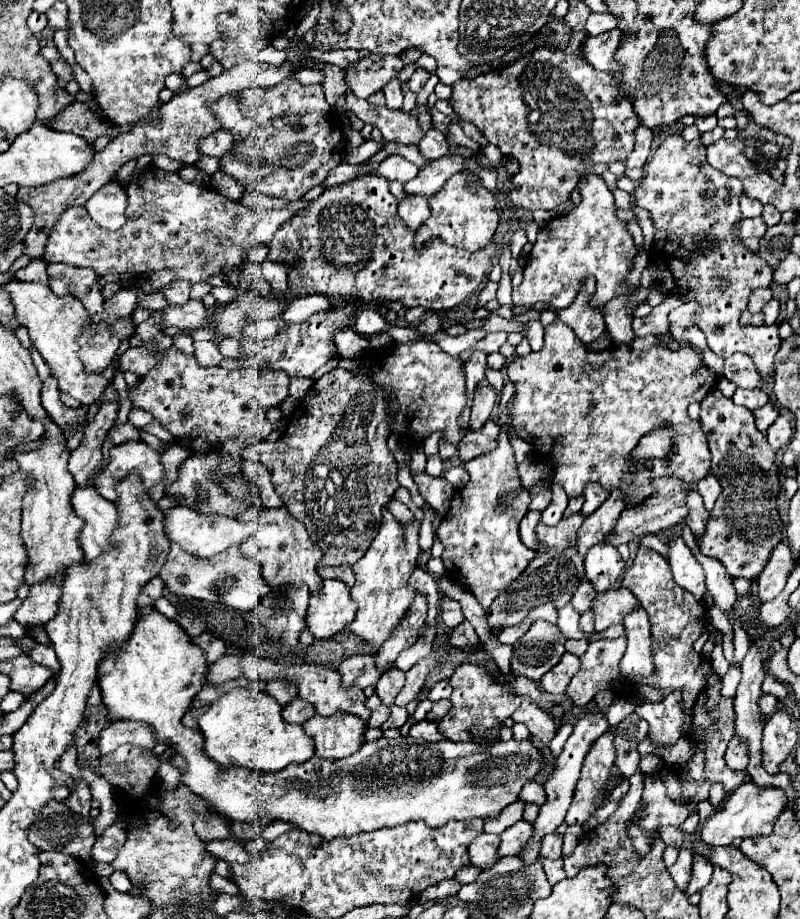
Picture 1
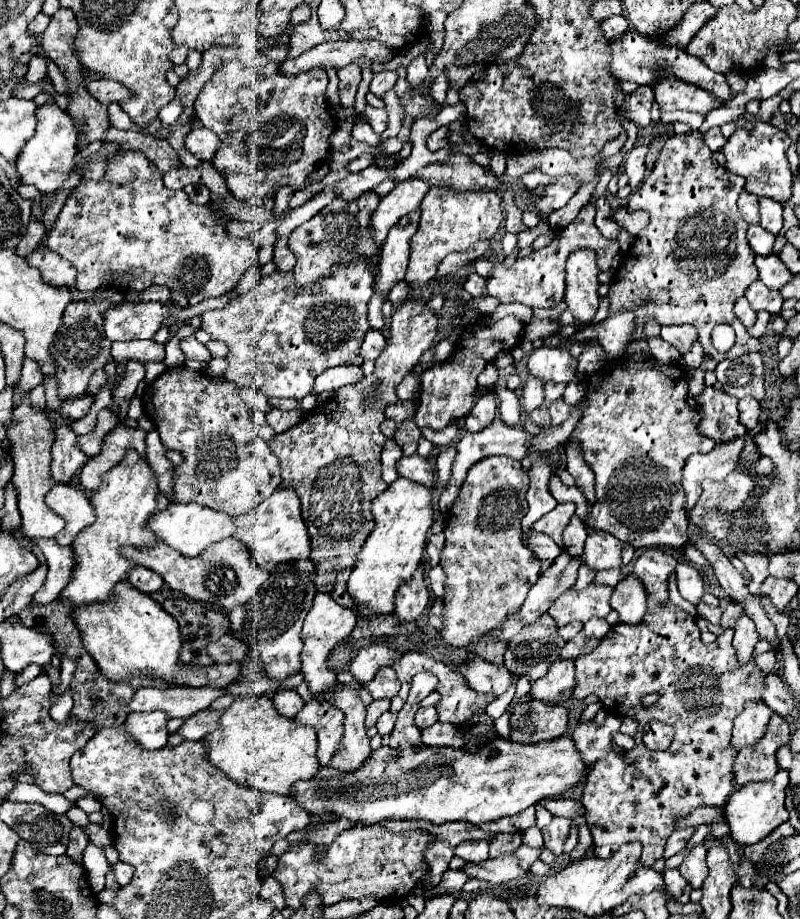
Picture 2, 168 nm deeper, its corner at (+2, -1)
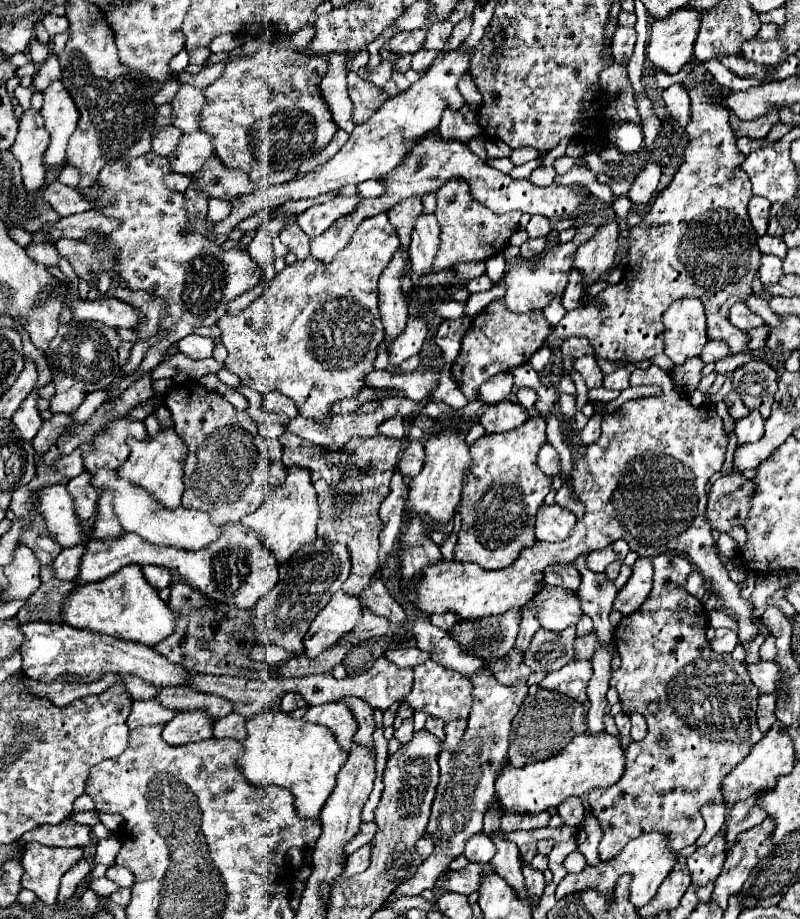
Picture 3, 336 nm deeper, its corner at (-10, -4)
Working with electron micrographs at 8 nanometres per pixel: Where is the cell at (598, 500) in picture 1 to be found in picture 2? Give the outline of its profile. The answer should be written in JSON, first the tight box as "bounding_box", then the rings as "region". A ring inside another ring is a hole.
{"bounding_box":[566,442,596,506],"region":[[[568,442],[568,444],[566,444],[566,454],[568,454],[568,466],[566,466],[566,470],[574,476],[578,490],[586,496],[588,506],[590,506],[592,500],[596,500],[594,488],[592,488],[594,472],[592,472],[590,466],[584,462],[584,458],[582,458],[582,454],[580,454],[580,450],[578,450],[578,446],[576,446],[574,442]]]}

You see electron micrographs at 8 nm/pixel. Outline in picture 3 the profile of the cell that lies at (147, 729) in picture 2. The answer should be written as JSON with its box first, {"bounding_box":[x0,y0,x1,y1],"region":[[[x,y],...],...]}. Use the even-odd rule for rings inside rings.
{"bounding_box":[162,711,214,745],"region":[[[206,711],[178,713],[170,723],[166,723],[162,737],[168,745],[186,745],[202,739],[210,739],[214,721]]]}

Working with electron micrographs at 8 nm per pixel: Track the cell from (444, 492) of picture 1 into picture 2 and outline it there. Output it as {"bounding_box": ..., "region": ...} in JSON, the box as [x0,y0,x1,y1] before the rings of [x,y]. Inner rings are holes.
{"bounding_box":[396,454,436,488],"region":[[[418,454],[414,456],[402,456],[396,464],[398,468],[398,474],[402,478],[408,478],[416,484],[422,484],[426,488],[434,488],[436,484],[436,476],[434,476],[434,468],[430,464],[430,460],[426,458],[420,458]]]}

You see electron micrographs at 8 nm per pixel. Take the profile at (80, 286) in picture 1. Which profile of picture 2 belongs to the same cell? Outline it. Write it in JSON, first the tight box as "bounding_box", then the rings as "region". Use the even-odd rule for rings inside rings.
{"bounding_box":[28,248,76,288],"region":[[[36,248],[28,258],[28,264],[42,272],[42,278],[52,286],[76,288],[76,268],[50,252],[48,248]]]}

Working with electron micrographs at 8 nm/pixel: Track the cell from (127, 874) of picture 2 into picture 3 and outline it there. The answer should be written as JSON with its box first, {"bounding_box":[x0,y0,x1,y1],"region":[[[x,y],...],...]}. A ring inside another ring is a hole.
{"bounding_box":[106,865,134,887],"region":[[[120,865],[110,867],[110,869],[106,871],[106,877],[108,877],[110,881],[114,881],[116,885],[120,885],[120,887],[132,887],[132,883],[134,883],[132,873],[130,873],[130,871],[126,871],[126,869],[124,869],[124,867],[120,867]]]}

